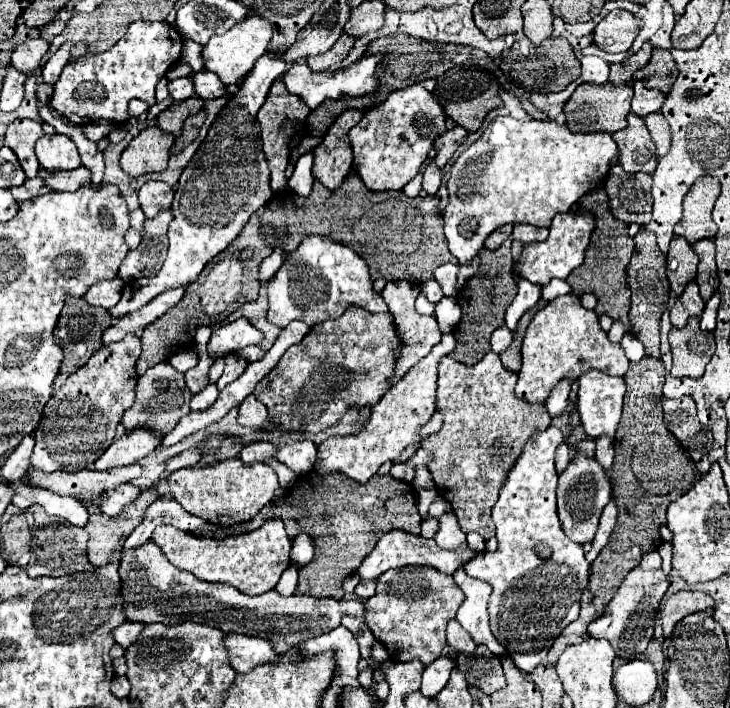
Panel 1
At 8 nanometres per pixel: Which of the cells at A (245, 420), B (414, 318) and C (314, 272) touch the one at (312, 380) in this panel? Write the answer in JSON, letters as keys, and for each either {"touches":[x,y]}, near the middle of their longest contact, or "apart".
{"A":{"touches":[266,409]},"B":{"touches":[400,348]},"C":{"touches":[348,307]}}

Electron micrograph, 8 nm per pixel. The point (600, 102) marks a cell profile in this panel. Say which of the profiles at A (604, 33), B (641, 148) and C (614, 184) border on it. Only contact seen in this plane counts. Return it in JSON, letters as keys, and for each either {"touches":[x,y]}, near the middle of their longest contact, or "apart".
{"A":"apart","B":{"touches":[626,124]},"C":"apart"}

